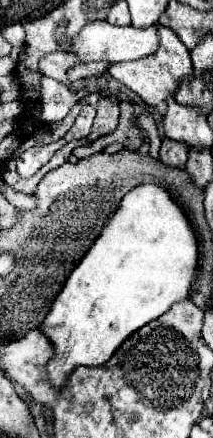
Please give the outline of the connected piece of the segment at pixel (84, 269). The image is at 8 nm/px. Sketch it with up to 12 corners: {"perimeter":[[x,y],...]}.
{"perimeter":[[131,189],[39,327],[65,385],[189,299],[195,231]]}

